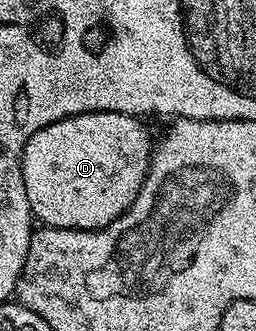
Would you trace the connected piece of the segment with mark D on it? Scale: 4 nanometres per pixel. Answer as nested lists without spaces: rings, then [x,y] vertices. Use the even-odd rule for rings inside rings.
[[[81,113],[36,131],[22,149],[20,164],[31,214],[52,229],[103,229],[128,211],[150,170],[152,140],[137,116],[128,113]]]

